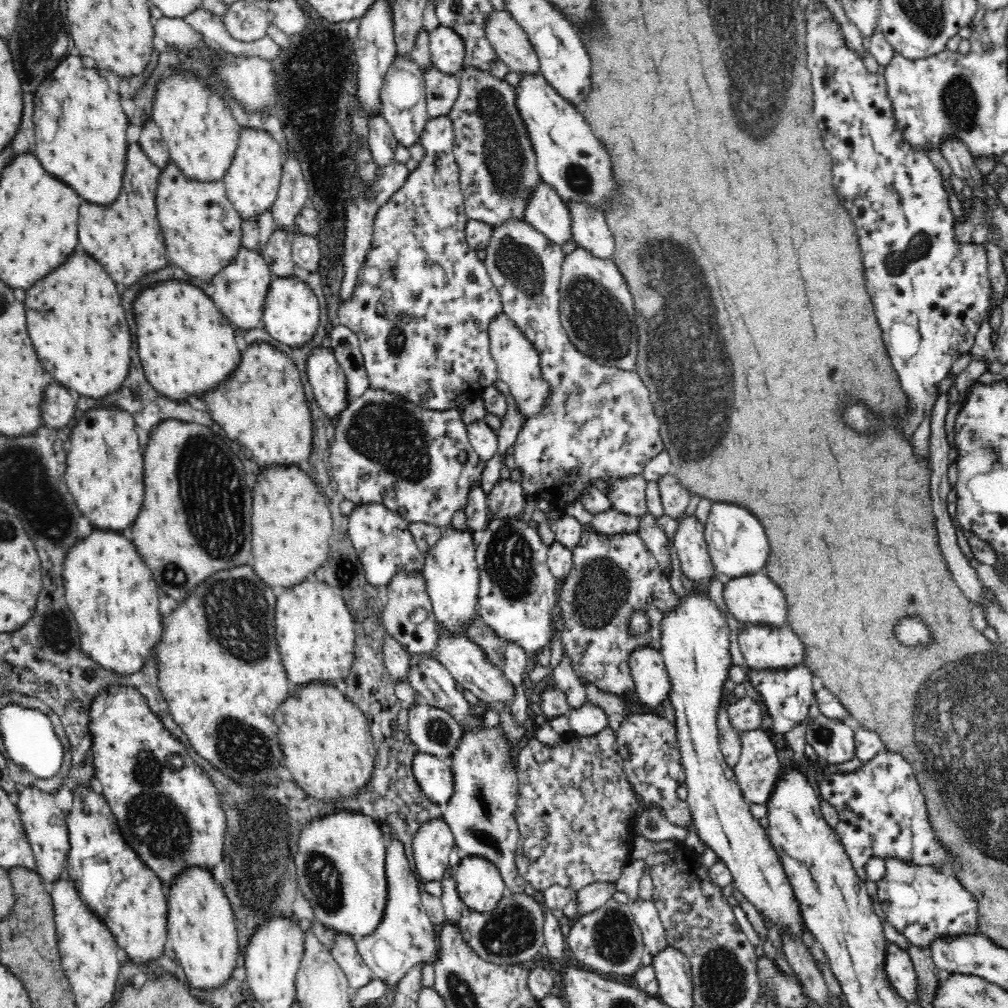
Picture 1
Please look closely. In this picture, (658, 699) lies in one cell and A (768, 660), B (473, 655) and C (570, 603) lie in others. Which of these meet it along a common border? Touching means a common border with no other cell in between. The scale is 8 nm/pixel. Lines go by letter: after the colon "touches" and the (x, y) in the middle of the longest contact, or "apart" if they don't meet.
A: apart
B: apart
C: touches (629, 659)

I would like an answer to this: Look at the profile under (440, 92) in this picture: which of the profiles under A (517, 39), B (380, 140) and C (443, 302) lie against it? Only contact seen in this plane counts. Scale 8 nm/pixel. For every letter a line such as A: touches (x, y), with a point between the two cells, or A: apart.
A: apart
B: apart
C: touches (438, 117)

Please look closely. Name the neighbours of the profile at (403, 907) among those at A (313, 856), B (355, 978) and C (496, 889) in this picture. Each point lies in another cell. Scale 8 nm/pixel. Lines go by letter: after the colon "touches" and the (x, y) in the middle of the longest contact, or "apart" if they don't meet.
A: touches (387, 891)
B: touches (363, 958)
C: apart

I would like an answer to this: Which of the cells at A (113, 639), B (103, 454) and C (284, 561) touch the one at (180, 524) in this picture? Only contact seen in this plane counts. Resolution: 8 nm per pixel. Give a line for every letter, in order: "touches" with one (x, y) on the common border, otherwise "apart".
A: touches (146, 566)
B: touches (144, 489)
C: touches (252, 530)

